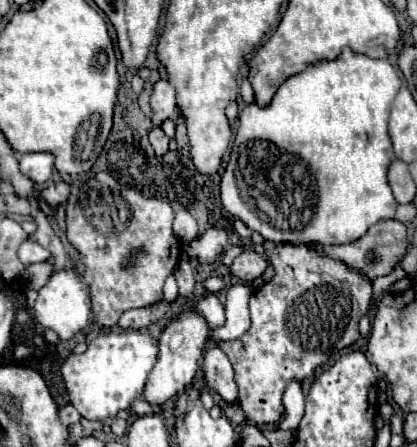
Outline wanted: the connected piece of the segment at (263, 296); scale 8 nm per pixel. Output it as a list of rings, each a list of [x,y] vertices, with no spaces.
[[[265,241],[263,247],[271,267],[275,269],[275,277],[251,295],[249,331],[239,339],[217,343],[217,347],[221,347],[233,363],[235,383],[239,385],[239,405],[245,411],[247,421],[257,427],[273,425],[281,419],[285,411],[281,395],[291,379],[303,381],[305,377],[311,377],[315,369],[321,367],[333,353],[353,345],[359,339],[359,319],[369,313],[373,297],[373,281],[363,271],[349,267],[345,261],[319,255],[307,245]]]

